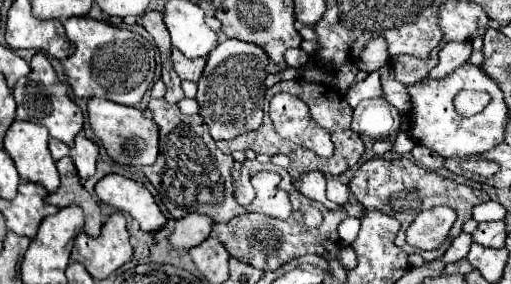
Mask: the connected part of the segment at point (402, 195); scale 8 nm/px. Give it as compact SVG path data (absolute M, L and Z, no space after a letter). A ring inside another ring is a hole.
M399 156L399 158L393 158L393 160L371 158L371 160L363 162L359 166L359 170L355 172L355 176L349 180L349 190L365 206L365 210L379 210L379 212L383 212L391 218L397 218L401 222L401 230L395 238L395 246L401 248L407 254L413 252L413 248L405 242L405 230L409 228L409 222L413 222L417 218L417 214L427 210L427 208L435 208L435 206L453 208L455 214L457 214L457 220L455 220L455 224L449 232L446 243L444 242L437 250L429 252L421 250L421 256L425 261L431 261L442 256L451 245L453 238L461 234L463 222L467 222L471 218L473 206L489 200L487 192L483 192L479 188L459 184L451 178L443 178L443 176L431 172L431 170L425 170L425 168L417 166L409 156ZM439 253L440 255L438 255Z

